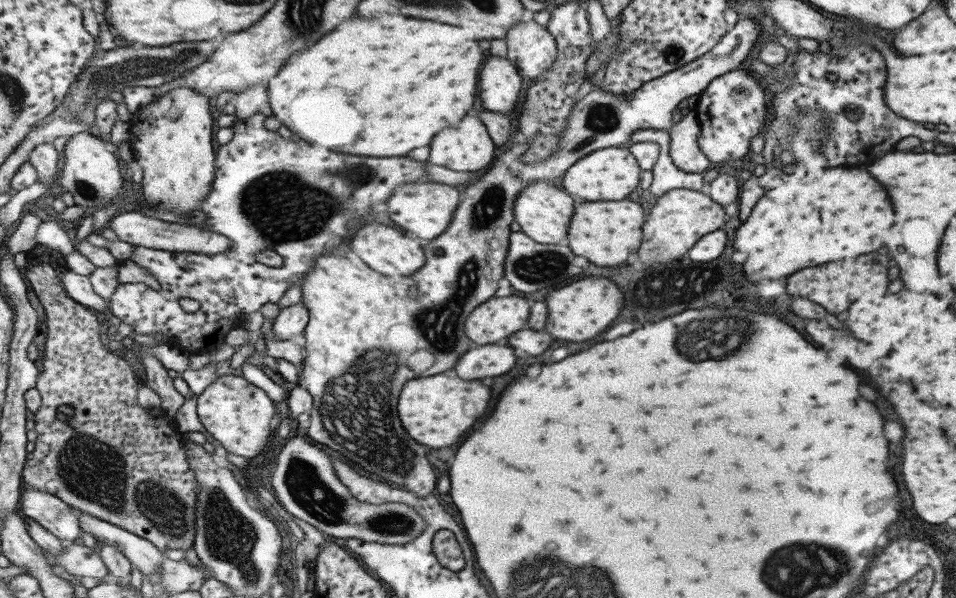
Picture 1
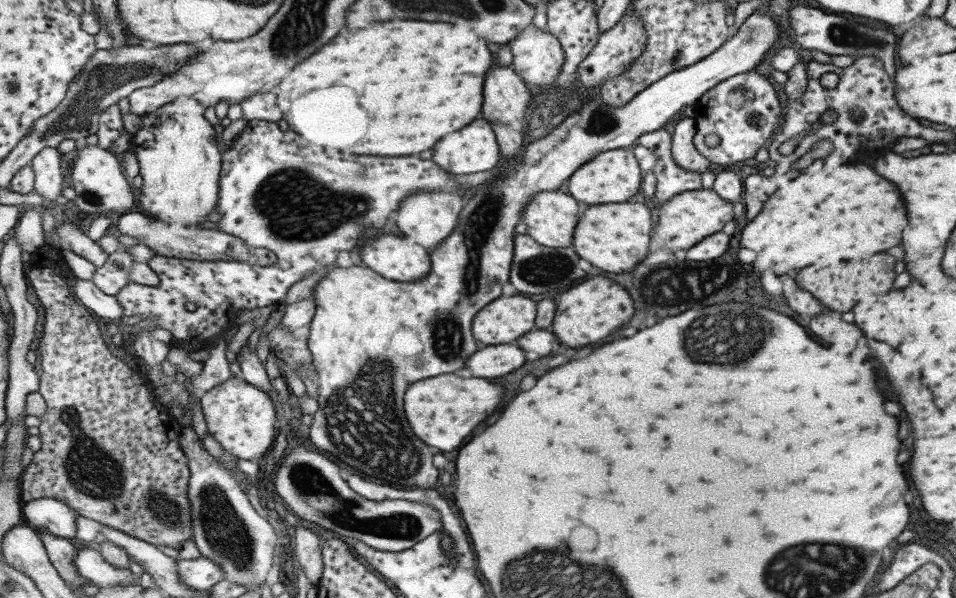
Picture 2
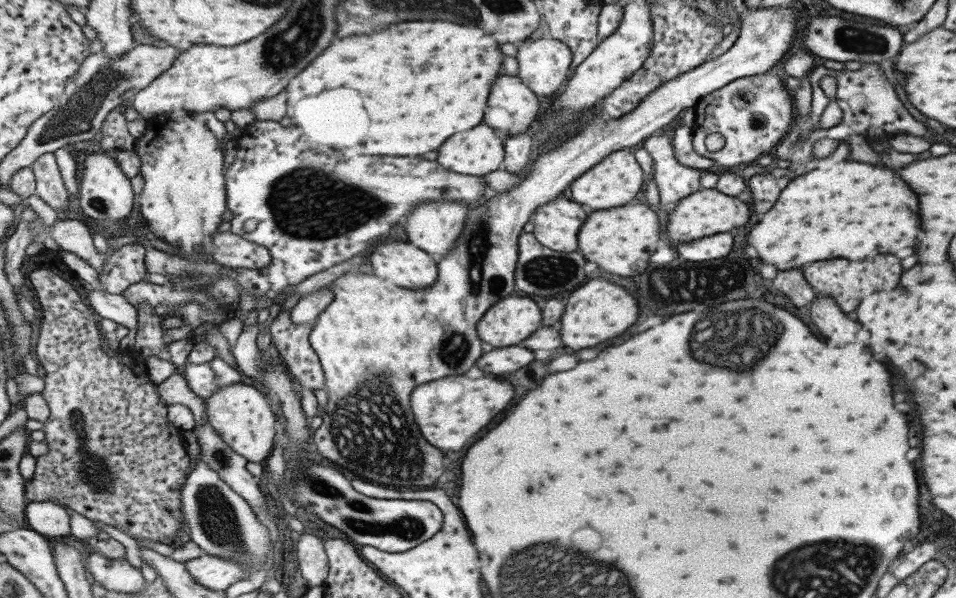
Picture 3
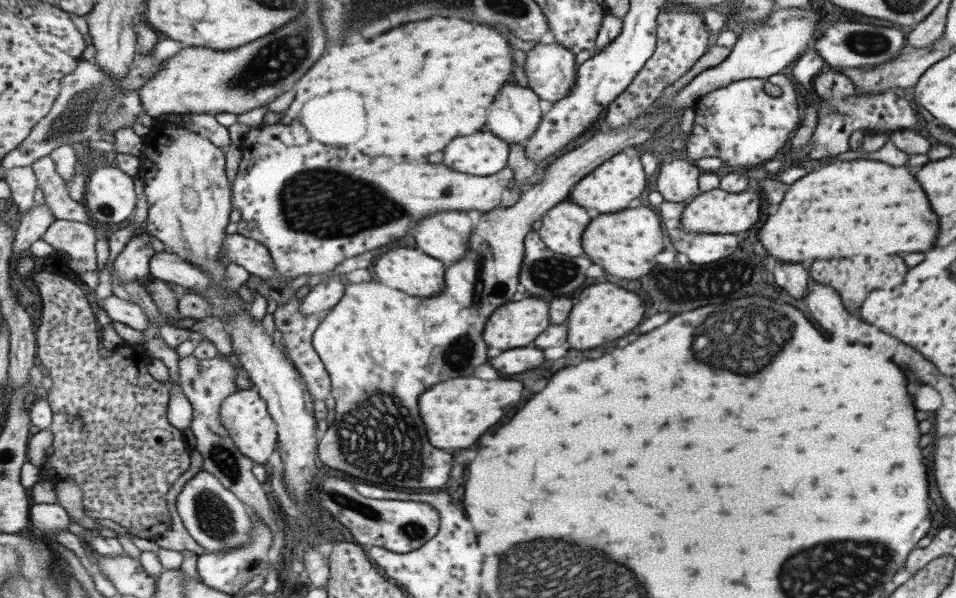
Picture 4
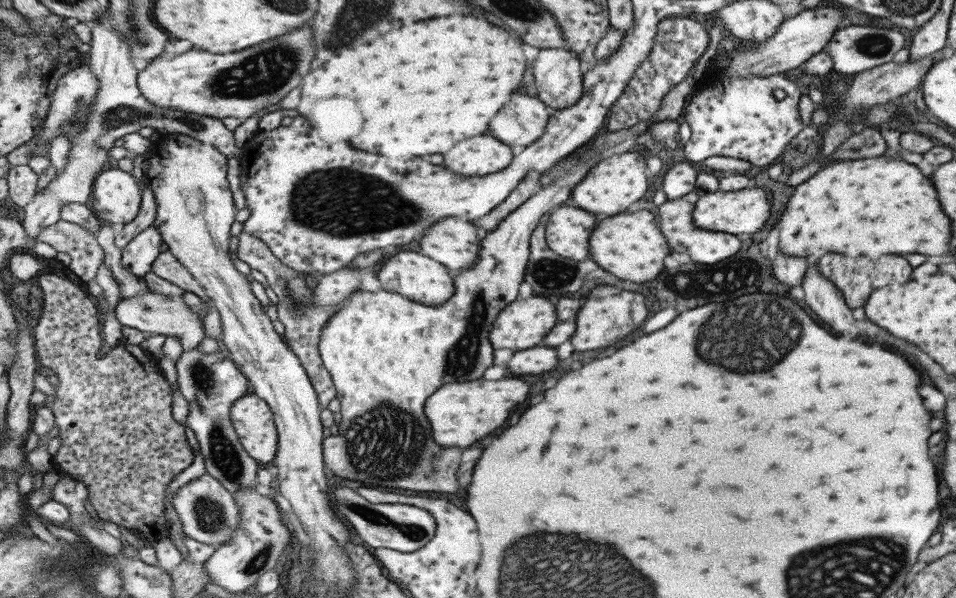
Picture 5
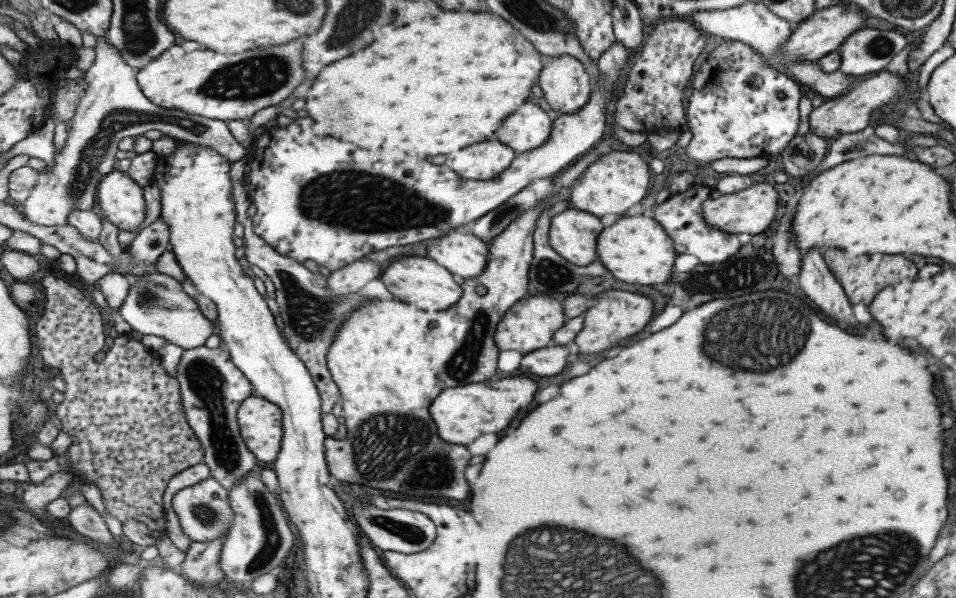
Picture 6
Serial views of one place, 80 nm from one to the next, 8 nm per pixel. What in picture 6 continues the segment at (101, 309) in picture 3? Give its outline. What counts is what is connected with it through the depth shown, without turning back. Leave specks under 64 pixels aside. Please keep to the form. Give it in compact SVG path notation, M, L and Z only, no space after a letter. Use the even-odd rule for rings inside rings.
M140 277L140 281L132 286L128 297L120 306L119 313L135 331L143 335L162 336L168 342L183 347L184 350L203 346L207 342L207 338L219 333L217 323L213 323L213 320L209 320L201 314L197 300L191 298L189 294L185 294L182 289L170 290L159 283L155 284L151 280L145 279L145 277Z

